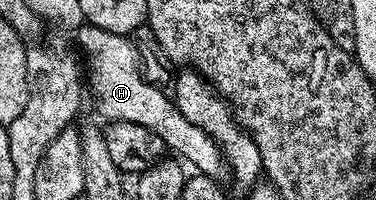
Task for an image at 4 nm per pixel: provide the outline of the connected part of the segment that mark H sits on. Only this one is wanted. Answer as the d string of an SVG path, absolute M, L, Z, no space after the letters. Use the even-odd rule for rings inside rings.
M85 23L76 30L75 36L87 59L85 69L89 71L95 107L105 120L138 123L141 127L147 127L160 136L164 148L177 153L175 155L182 160L187 159L198 172L219 184L230 180L231 168L223 161L219 145L205 131L189 123L189 119L185 119L168 94L166 96L159 88L143 79L137 55L124 34L105 31Z

